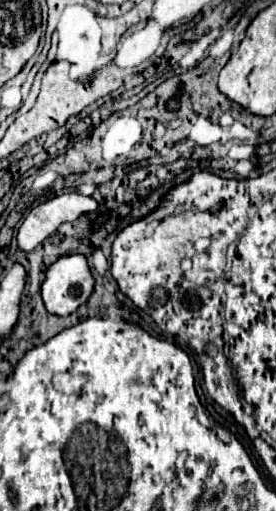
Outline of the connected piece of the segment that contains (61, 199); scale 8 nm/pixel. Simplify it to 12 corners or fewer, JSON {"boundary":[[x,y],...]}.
{"boundary":[[61,194],[35,206],[17,242],[33,250],[63,222],[99,210],[91,196]]}

